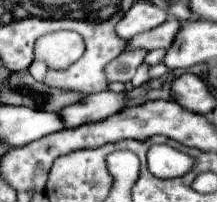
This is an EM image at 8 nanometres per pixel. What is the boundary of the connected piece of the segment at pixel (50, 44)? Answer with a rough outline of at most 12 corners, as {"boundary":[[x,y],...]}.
{"boundary":[[52,32],[34,44],[34,62],[64,70],[82,54],[76,32]]}

